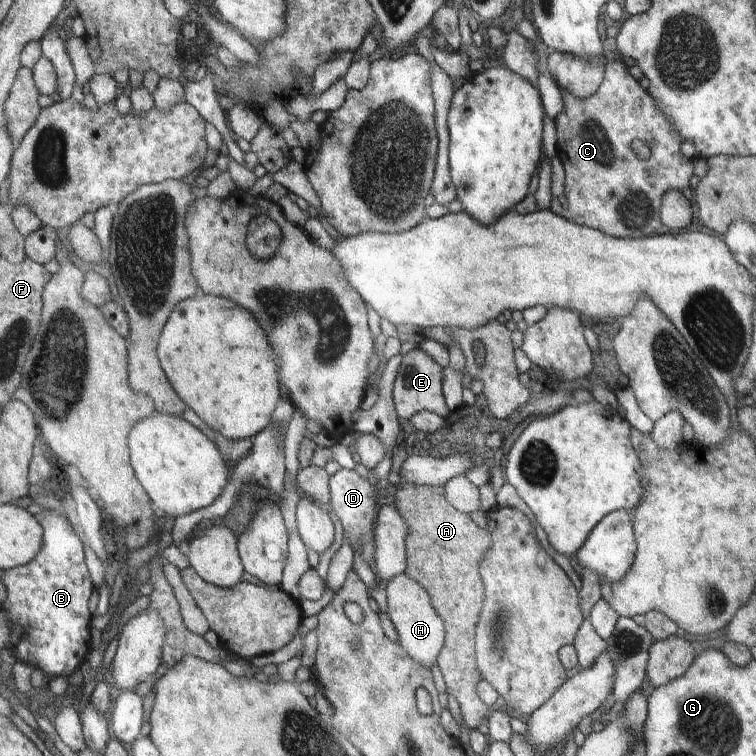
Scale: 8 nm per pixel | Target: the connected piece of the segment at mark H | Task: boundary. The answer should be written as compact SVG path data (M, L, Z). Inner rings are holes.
M406 573L399 574L388 582L386 595L388 596L387 613L396 628L400 645L419 665L431 669L438 663L446 642L446 627L433 607L433 598L425 588L421 587L421 584L417 584Z

